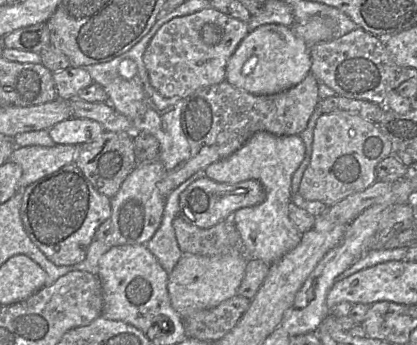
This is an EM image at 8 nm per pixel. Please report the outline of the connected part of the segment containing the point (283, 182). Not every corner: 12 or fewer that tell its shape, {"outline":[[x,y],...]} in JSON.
{"outline":[[252,135],[204,170],[256,180],[265,200],[231,217],[248,258],[271,265],[299,244],[289,219],[300,135]]}

